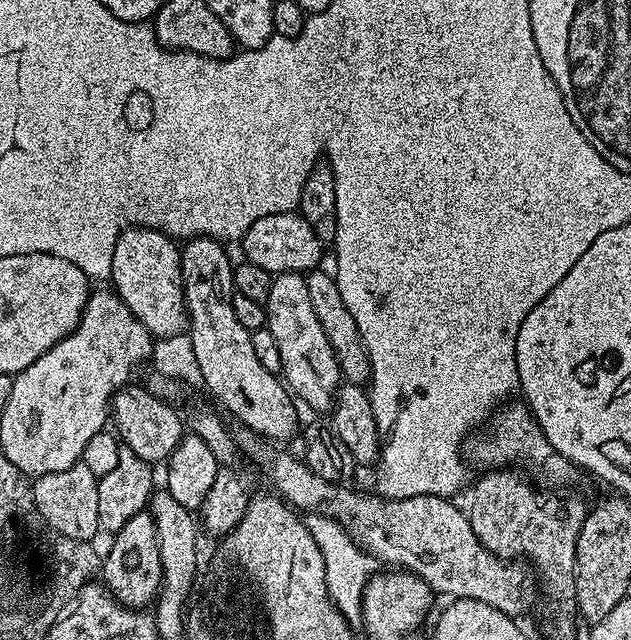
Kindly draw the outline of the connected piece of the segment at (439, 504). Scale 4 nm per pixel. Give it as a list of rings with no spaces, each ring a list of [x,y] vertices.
[[[247,427],[236,429],[235,439],[237,447],[245,452],[269,475],[269,480],[274,484],[276,495],[294,509],[302,510],[309,514],[328,516],[337,521],[354,540],[360,544],[361,549],[369,553],[374,560],[385,566],[396,566],[398,569],[413,572],[434,593],[446,592],[447,597],[454,600],[477,599],[485,602],[495,610],[512,613],[512,608],[517,608],[525,600],[525,572],[520,563],[512,560],[501,560],[491,550],[484,548],[475,538],[475,530],[471,530],[471,522],[464,511],[461,512],[453,505],[452,499],[444,496],[412,496],[402,500],[387,500],[384,496],[365,492],[352,492],[349,486],[332,484],[324,478],[319,478],[314,470],[308,468],[300,455],[292,456],[289,452],[276,452],[274,445],[265,437],[257,435]]]

